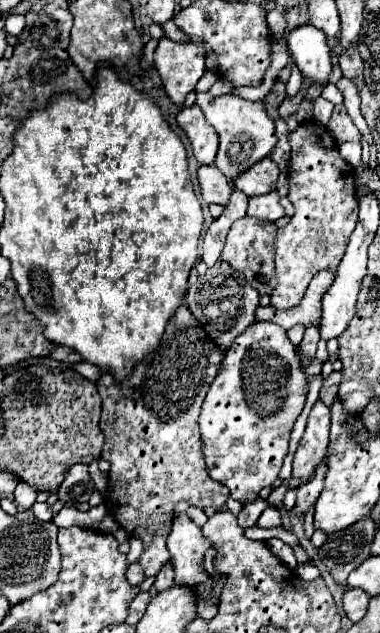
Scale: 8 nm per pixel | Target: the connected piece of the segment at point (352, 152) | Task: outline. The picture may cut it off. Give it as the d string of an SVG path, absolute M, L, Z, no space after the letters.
M343 142L339 144L339 152L353 168L361 162L361 142Z

